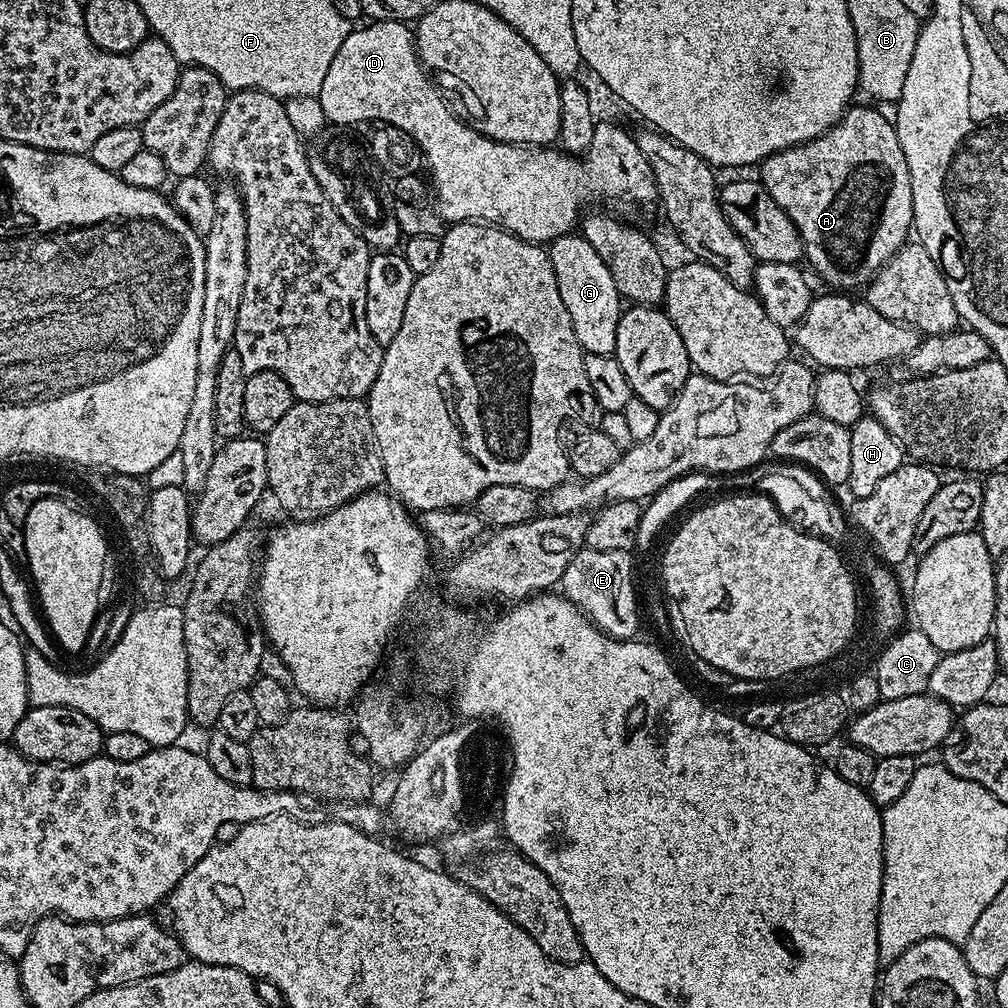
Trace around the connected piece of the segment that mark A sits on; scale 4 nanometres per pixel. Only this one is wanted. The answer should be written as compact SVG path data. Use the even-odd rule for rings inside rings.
M852 106L829 132L767 156L758 165L758 179L794 222L804 243L804 260L836 290L863 289L868 281L909 239L913 231L912 191L906 154L898 142L895 123L872 108Z

